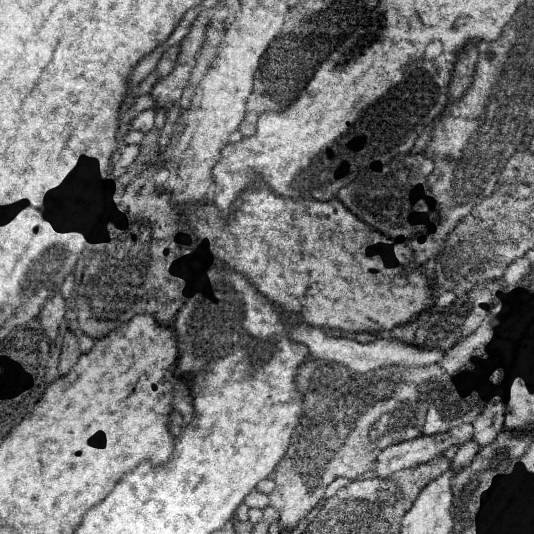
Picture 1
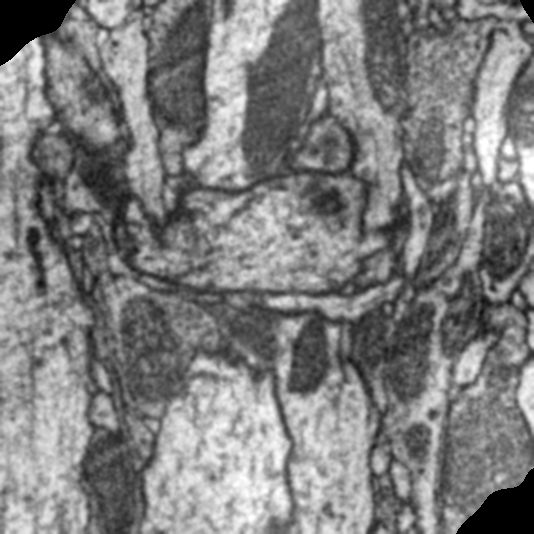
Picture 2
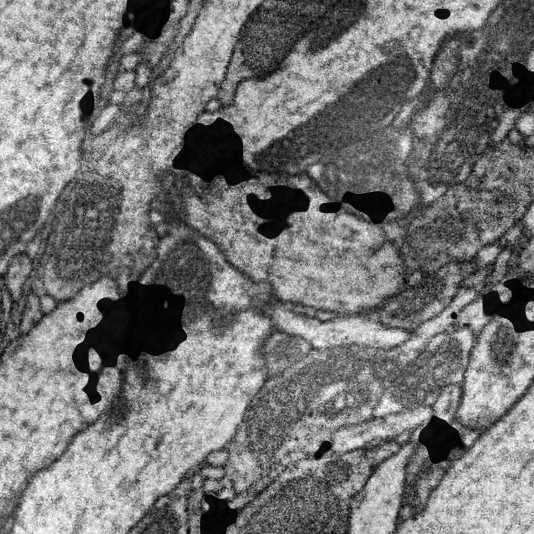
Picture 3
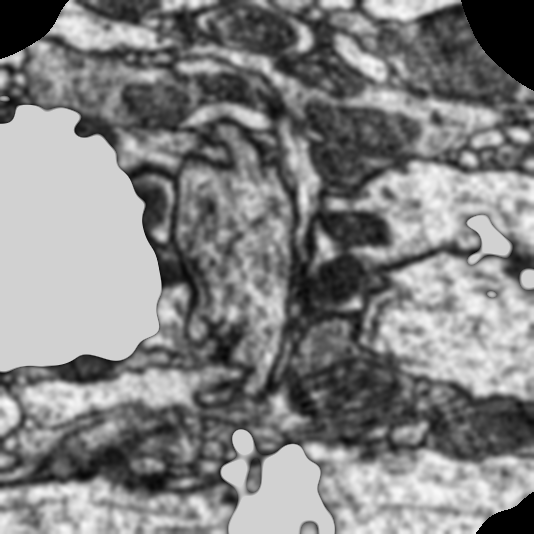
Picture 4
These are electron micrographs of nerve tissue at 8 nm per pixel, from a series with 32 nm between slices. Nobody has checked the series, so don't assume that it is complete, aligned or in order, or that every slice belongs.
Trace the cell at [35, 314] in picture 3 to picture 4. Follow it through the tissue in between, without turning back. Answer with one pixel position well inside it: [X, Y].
[439, 393]

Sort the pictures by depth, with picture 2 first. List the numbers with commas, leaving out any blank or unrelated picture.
2, 4, 1, 3

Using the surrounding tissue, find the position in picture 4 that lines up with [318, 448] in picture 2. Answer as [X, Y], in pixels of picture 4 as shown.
[450, 223]

